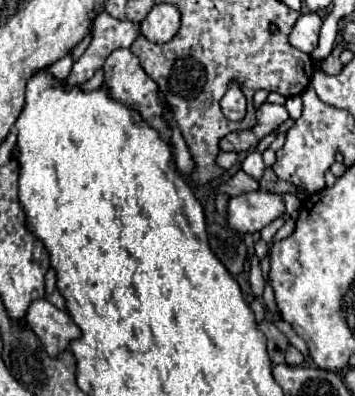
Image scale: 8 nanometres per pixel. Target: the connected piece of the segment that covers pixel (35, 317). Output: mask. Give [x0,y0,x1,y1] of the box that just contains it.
[27,299,81,357]

